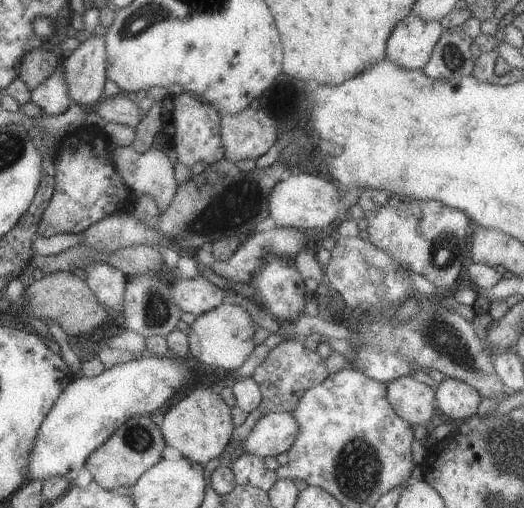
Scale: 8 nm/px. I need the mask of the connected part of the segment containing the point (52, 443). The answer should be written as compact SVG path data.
M190 353L186 358L174 356L155 356L142 354L130 361L102 370L96 377L72 378L68 385L59 393L54 405L41 421L28 460L28 479L43 480L50 476L65 477L72 484L78 471L82 469L85 459L101 443L104 443L129 417L133 415L150 415L160 409L174 393L194 377L194 366L200 365Z

